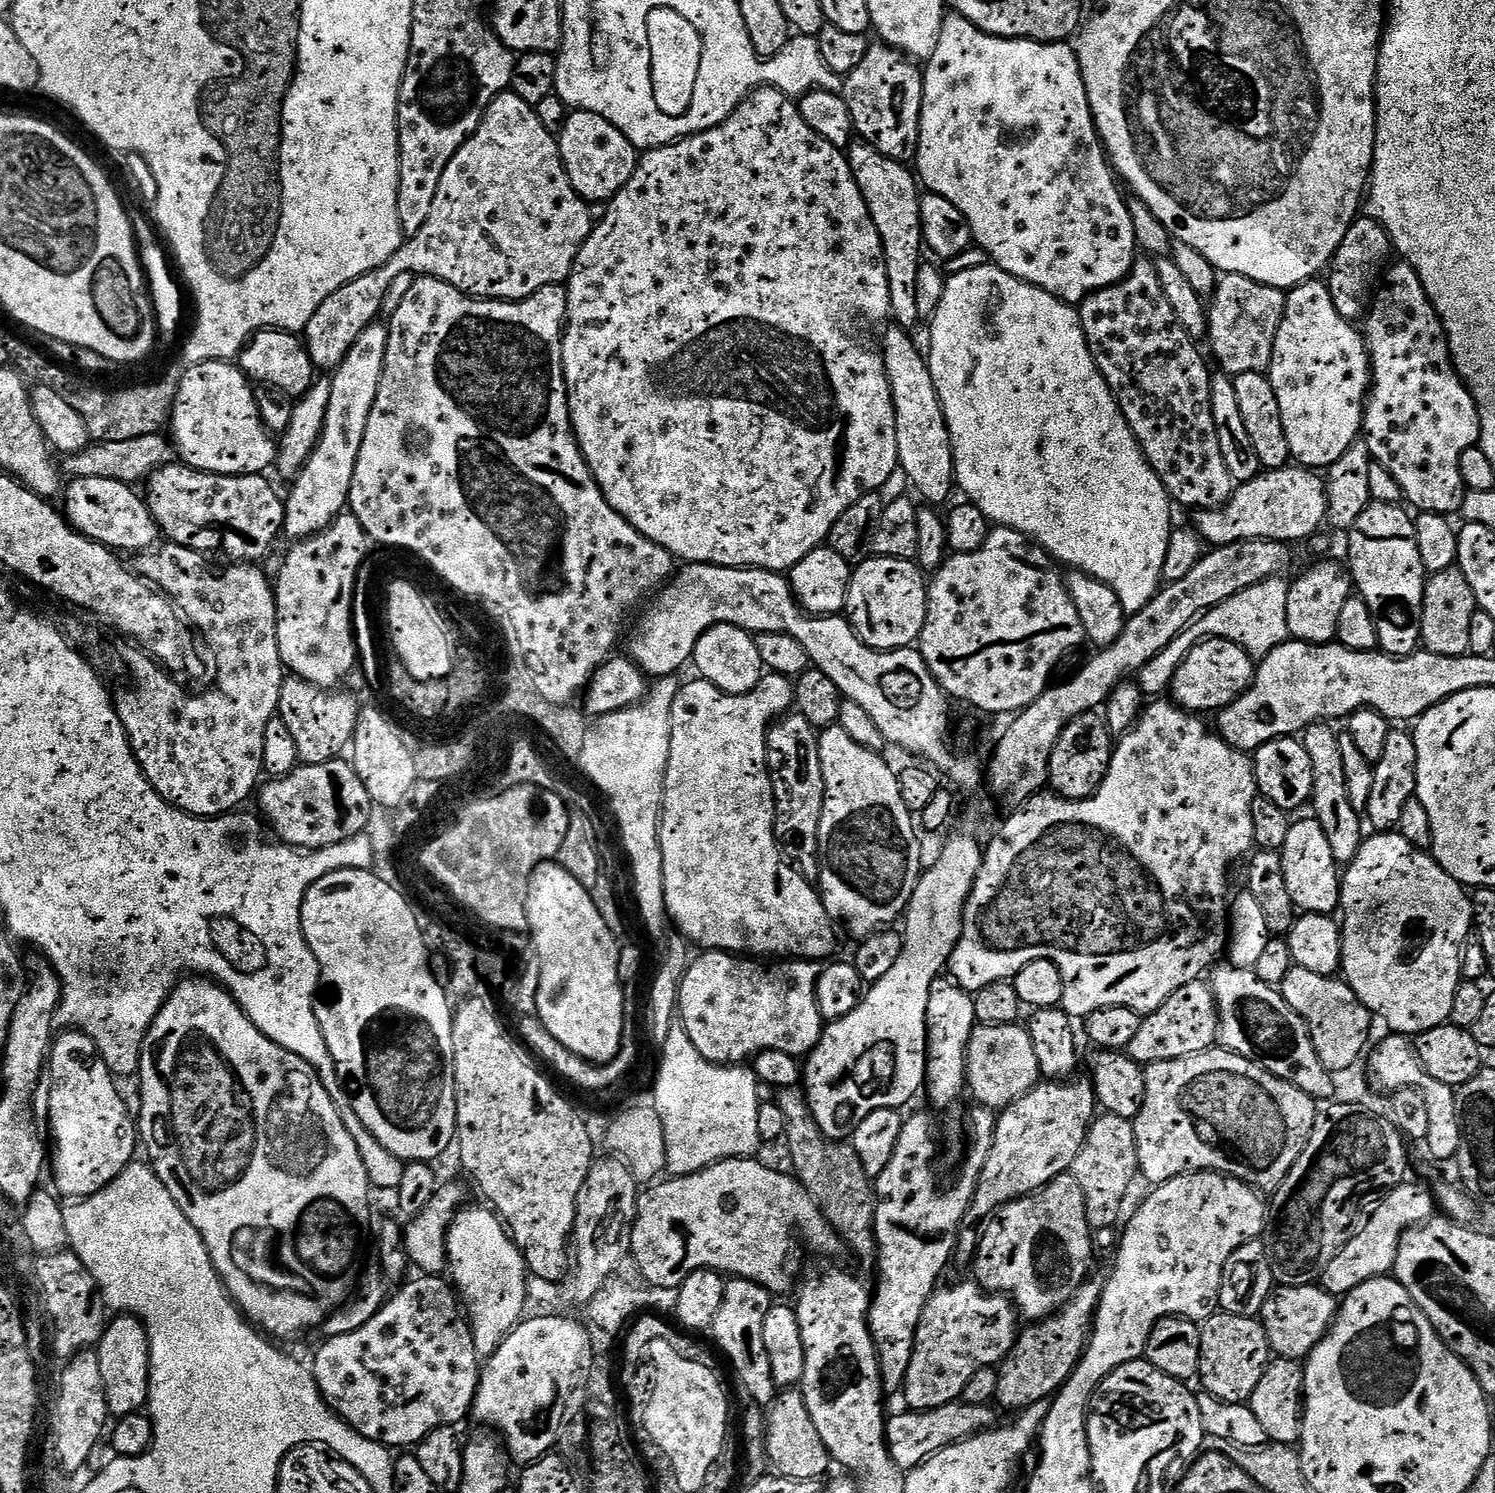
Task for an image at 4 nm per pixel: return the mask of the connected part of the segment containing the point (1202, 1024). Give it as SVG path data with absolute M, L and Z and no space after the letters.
M1203 979L1174 990L1170 998L1158 1010L1147 1013L1138 1026L1138 1034L1126 1049L1137 1064L1147 1066L1154 1062L1166 1062L1190 1054L1205 1052L1217 1043L1220 1019L1216 1017L1216 996Z

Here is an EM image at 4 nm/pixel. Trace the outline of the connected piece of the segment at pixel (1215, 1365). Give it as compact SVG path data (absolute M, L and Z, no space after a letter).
M1217 1311L1200 1330L1200 1375L1203 1391L1231 1404L1247 1404L1270 1359L1266 1330L1259 1319Z

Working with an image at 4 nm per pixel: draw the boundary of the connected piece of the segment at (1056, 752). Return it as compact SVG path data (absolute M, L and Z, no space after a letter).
M1099 711L1078 714L1062 730L1050 754L1048 784L1051 791L1067 800L1085 800L1100 788L1106 778L1114 751L1114 734Z

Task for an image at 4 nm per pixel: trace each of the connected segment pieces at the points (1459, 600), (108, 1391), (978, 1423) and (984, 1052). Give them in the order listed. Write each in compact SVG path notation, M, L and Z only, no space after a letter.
M1458 566L1431 573L1424 582L1421 645L1439 656L1466 656L1470 653L1470 621L1478 611L1474 590Z
M120 1314L112 1319L107 1321L95 1354L102 1366L106 1406L113 1417L119 1418L131 1412L141 1411L148 1403L150 1350L148 1332L144 1329L144 1322L139 1316Z
M957 1402L925 1412L904 1410L901 1416L889 1415L886 1420L888 1452L899 1468L905 1470L917 1468L943 1448L949 1448L951 1444L957 1444L960 1440L969 1440L971 1436L997 1427L995 1411L997 1412L995 1407L986 1404Z
M1019 1023L1006 1026L979 1025L972 1031L966 1050L966 1088L982 1108L1003 1110L1022 1098L1041 1083L1038 1058L1034 1054L1034 1042L1030 1042L1027 1027Z

